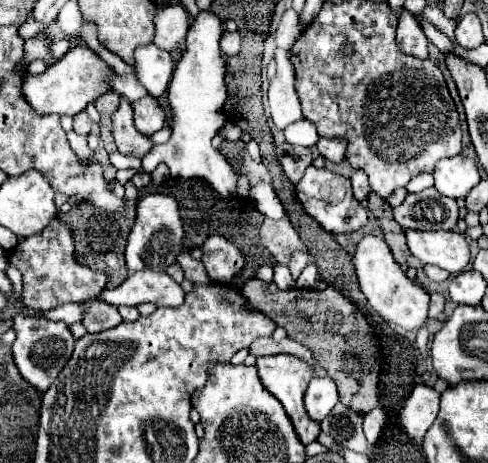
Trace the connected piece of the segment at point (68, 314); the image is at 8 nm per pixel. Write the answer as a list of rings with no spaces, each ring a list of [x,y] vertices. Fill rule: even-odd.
[[[21,302],[21,314],[23,316],[39,316],[39,318],[47,318],[47,320],[61,320],[65,324],[81,322],[81,306],[77,306],[77,304],[63,304],[53,310],[33,310]]]

